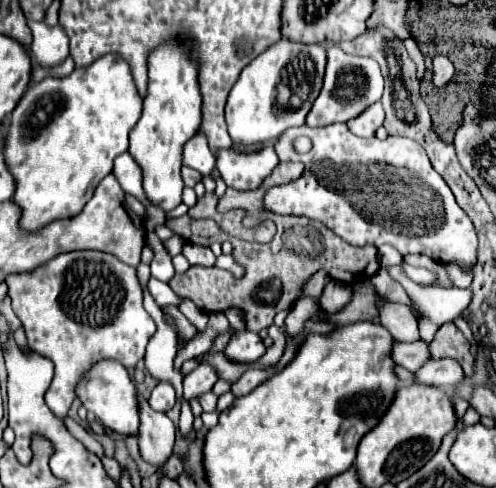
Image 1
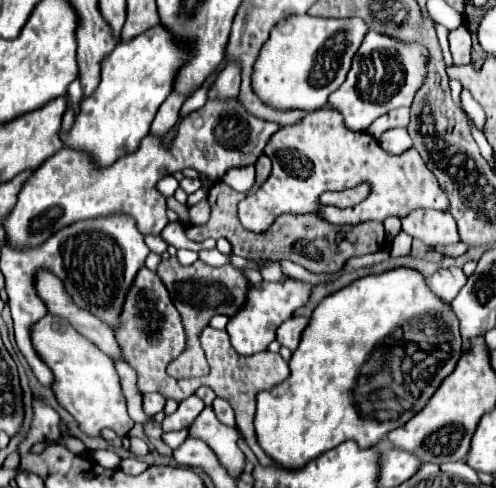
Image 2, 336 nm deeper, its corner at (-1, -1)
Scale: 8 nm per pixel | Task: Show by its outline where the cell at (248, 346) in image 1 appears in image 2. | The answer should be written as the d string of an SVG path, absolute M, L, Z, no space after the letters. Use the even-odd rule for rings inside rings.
M285 280L283 284L271 284L263 282L261 286L251 286L247 296L247 306L235 314L227 324L227 334L231 338L231 344L237 354L241 356L253 356L257 352L267 350L267 346L275 340L275 330L281 322L293 316L293 312L303 306L309 298L311 286L297 282L297 280Z

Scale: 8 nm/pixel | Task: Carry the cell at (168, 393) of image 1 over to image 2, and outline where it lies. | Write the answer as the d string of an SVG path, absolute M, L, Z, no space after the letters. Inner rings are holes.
M153 392L153 394L143 394L143 410L147 416L155 416L157 412L161 412L165 406L165 396Z

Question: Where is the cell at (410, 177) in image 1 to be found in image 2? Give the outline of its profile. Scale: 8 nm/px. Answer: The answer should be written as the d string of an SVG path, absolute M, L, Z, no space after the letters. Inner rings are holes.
M315 110L311 114L307 114L301 122L297 124L287 124L281 126L271 140L265 146L265 154L271 158L273 162L273 172L271 176L263 182L263 186L259 186L257 192L249 194L245 200L239 202L239 220L247 230L253 232L265 232L273 220L281 214L313 214L319 210L319 196L325 190L345 190L345 188L353 188L357 184L373 184L373 194L369 194L363 202L359 202L355 208L335 208L335 206L321 206L321 218L343 226L343 224L361 224L361 222L383 222L389 216L397 216L397 218L405 218L409 216L413 210L419 208L433 208L433 210L447 210L449 208L449 200L447 196L443 196L441 186L437 184L437 178L433 176L433 172L425 166L423 158L419 156L419 152L415 152L415 148L409 148L407 152L393 156L387 154L385 150L381 150L379 142L375 138L371 138L365 132L351 132L343 126L343 118L339 112L335 110Z

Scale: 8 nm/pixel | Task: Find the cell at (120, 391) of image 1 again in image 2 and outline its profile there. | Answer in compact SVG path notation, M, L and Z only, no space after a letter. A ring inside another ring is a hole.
M53 314L41 318L33 328L33 346L55 374L53 392L59 404L73 414L85 434L93 436L99 434L101 428L111 428L119 436L125 436L133 428L115 364L93 342L87 342L65 318Z

